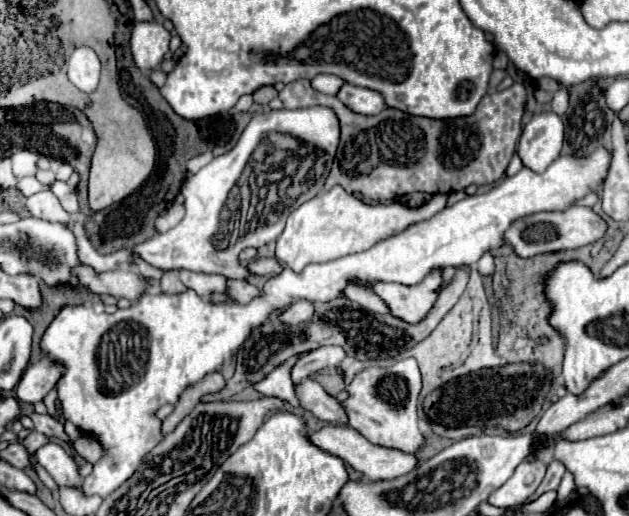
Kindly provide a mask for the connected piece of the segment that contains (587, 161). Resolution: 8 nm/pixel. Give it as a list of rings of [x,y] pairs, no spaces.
[[[599,146],[589,156],[559,156],[555,162],[551,162],[551,166],[543,174],[523,168],[515,176],[505,176],[485,194],[467,196],[465,200],[443,208],[433,218],[411,224],[403,232],[377,242],[373,248],[365,252],[349,254],[323,264],[311,264],[305,266],[303,272],[293,272],[291,268],[283,266],[283,270],[277,276],[269,278],[263,284],[261,294],[255,296],[249,304],[227,304],[227,302],[215,304],[197,296],[193,290],[185,290],[181,294],[145,292],[135,304],[115,314],[95,312],[91,306],[63,306],[41,336],[41,352],[51,362],[57,362],[65,368],[55,384],[63,418],[73,422],[81,432],[89,434],[103,448],[103,456],[99,458],[97,464],[93,464],[93,472],[83,480],[83,494],[85,496],[97,494],[101,498],[107,498],[125,480],[129,480],[135,474],[141,460],[145,458],[145,454],[151,452],[163,440],[161,420],[155,416],[155,412],[163,404],[177,404],[185,388],[197,384],[207,374],[219,370],[227,360],[231,360],[233,354],[239,350],[239,346],[249,338],[249,334],[255,328],[261,328],[261,324],[265,324],[273,312],[289,308],[295,300],[331,302],[335,298],[341,298],[345,286],[351,284],[365,290],[371,290],[371,286],[377,282],[415,286],[433,270],[463,268],[463,266],[473,268],[485,252],[497,250],[507,244],[505,230],[515,220],[537,212],[567,210],[571,204],[597,190],[607,178],[609,162],[611,154],[603,146]]]

